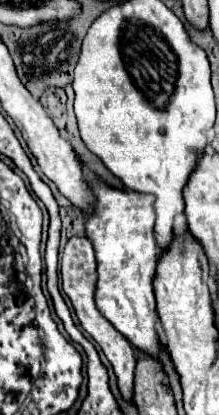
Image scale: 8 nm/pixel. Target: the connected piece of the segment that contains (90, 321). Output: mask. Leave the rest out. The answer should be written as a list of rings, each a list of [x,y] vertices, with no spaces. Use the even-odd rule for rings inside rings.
[[[72,236],[66,246],[64,246],[64,254],[60,260],[60,278],[62,278],[62,288],[66,292],[66,296],[70,298],[74,312],[80,320],[80,326],[100,344],[100,348],[104,350],[106,358],[110,360],[114,374],[118,378],[118,386],[124,398],[132,398],[132,386],[134,386],[134,366],[136,366],[136,358],[134,358],[134,348],[132,344],[116,332],[116,328],[98,312],[96,304],[94,304],[94,280],[96,280],[96,260],[94,260],[94,250],[88,238],[84,236]]]

